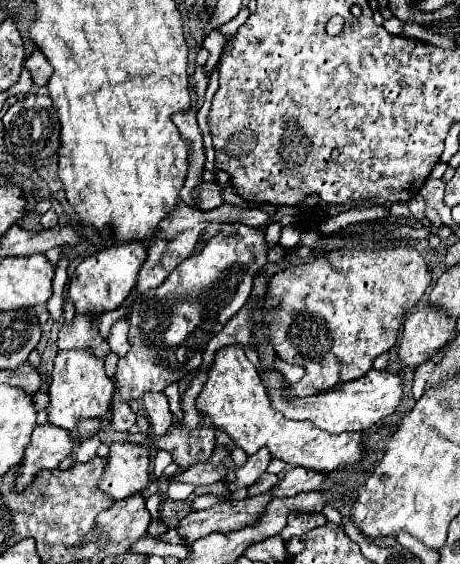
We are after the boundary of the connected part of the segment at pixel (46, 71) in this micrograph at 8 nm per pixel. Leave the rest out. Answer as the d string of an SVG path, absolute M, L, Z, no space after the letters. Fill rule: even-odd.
M34 48L32 56L24 62L24 66L32 72L32 80L36 86L46 86L50 76L52 76L52 66L48 66L48 60L44 58L44 54L40 54L40 50Z

